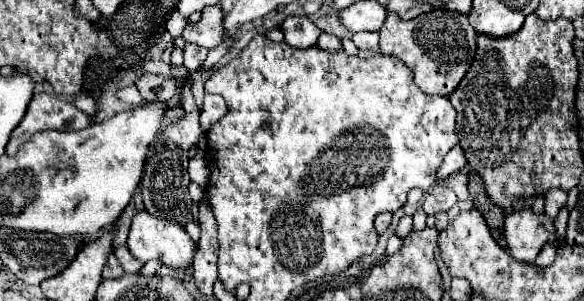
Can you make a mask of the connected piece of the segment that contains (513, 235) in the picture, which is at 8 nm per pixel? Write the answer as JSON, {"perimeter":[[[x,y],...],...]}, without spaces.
{"perimeter":[[[531,208],[513,210],[505,218],[505,238],[509,254],[521,262],[533,262],[545,244],[563,246],[557,240],[553,218],[545,212],[535,214]]]}

